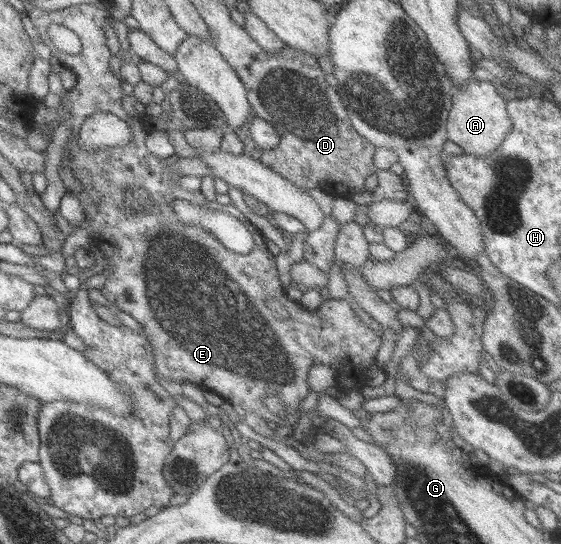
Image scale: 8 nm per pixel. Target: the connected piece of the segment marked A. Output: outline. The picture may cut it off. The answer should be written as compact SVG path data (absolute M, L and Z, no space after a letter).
M468 80L465 84L455 86L451 95L450 110L447 114L446 139L457 144L464 154L485 156L500 147L505 135L512 129L512 122L505 112L506 102L496 91L496 85L483 80Z

